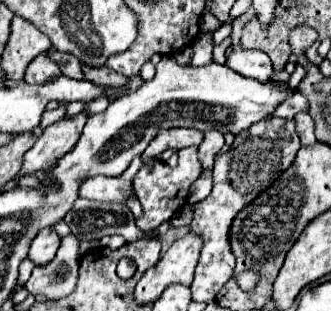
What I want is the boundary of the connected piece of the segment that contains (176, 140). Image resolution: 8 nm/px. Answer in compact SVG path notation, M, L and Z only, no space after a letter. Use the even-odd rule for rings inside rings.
M172 128L172 130L160 130L160 134L148 144L148 148L142 154L144 164L154 164L160 160L160 154L166 148L182 150L186 146L200 146L204 140L204 134L198 130L184 130L184 128Z

